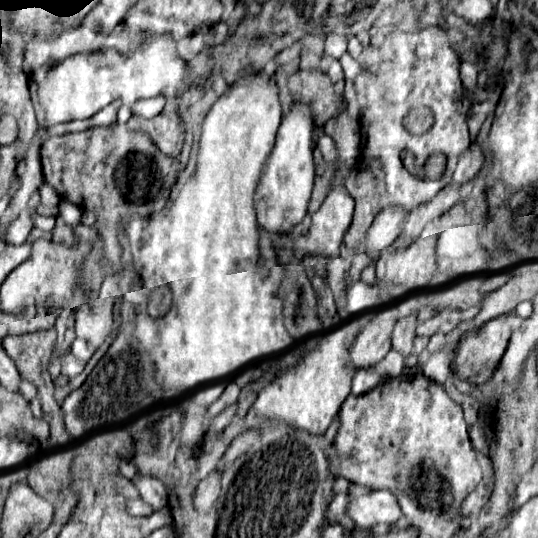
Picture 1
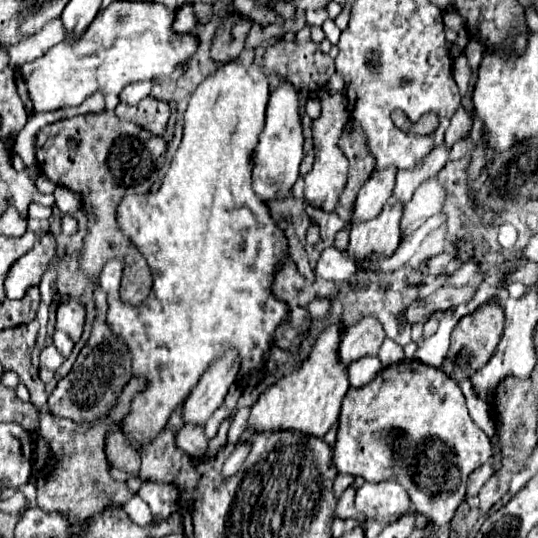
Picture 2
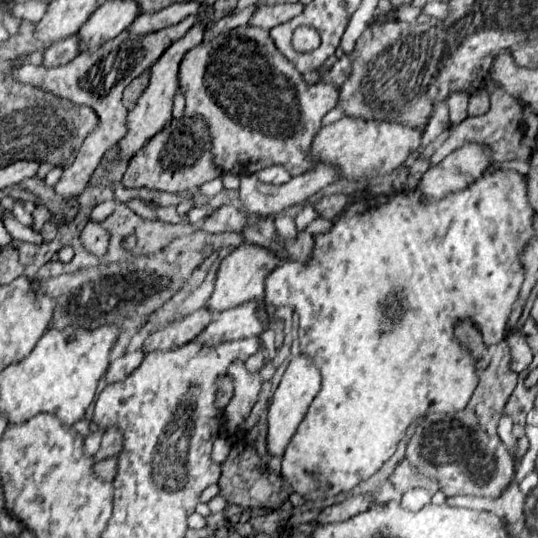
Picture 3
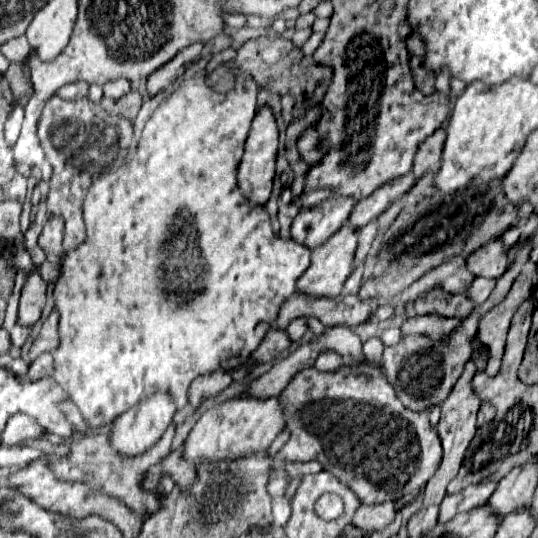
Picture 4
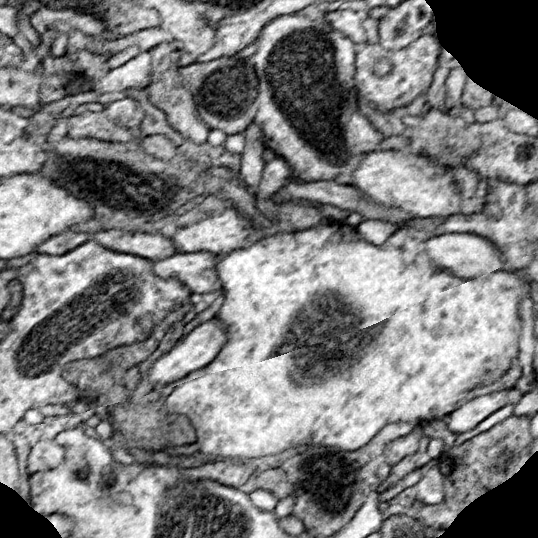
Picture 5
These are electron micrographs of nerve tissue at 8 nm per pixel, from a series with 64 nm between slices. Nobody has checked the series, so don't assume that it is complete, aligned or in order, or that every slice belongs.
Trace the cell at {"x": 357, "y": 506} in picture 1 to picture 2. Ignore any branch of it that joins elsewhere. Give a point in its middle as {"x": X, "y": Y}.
{"x": 379, "y": 501}

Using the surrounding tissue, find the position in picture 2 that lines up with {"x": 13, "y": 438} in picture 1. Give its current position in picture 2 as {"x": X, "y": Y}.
{"x": 3, "y": 434}

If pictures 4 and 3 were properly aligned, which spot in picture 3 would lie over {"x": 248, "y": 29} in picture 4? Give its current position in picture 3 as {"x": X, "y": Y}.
{"x": 277, "y": 521}

